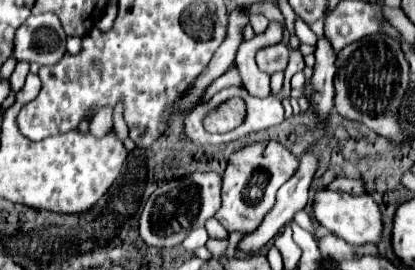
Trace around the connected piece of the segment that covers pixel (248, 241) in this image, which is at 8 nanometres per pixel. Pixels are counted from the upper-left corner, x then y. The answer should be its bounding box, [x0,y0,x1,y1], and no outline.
[237,151,317,253]

